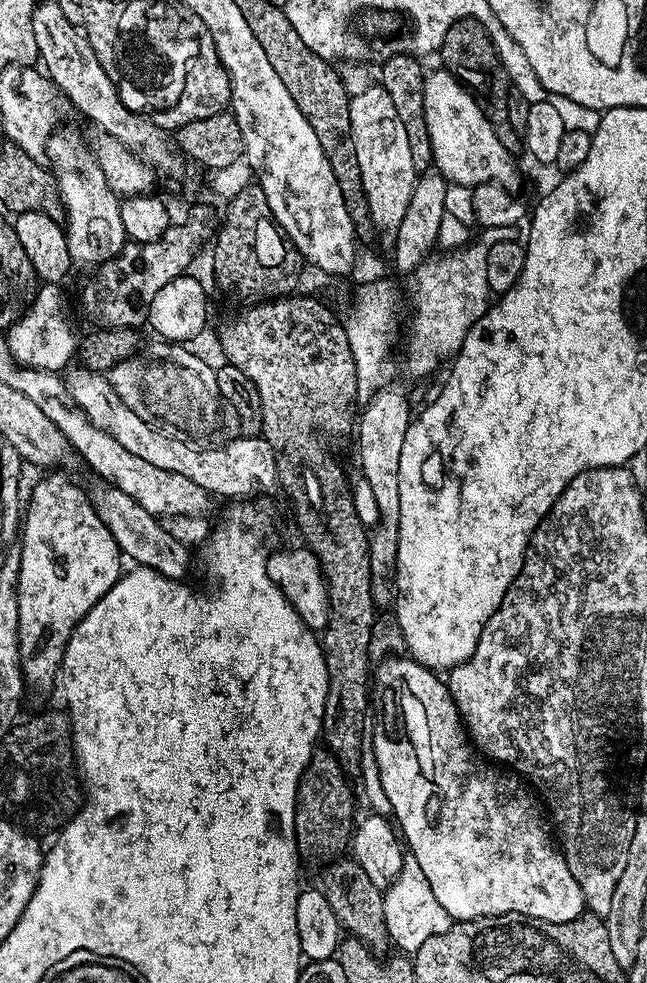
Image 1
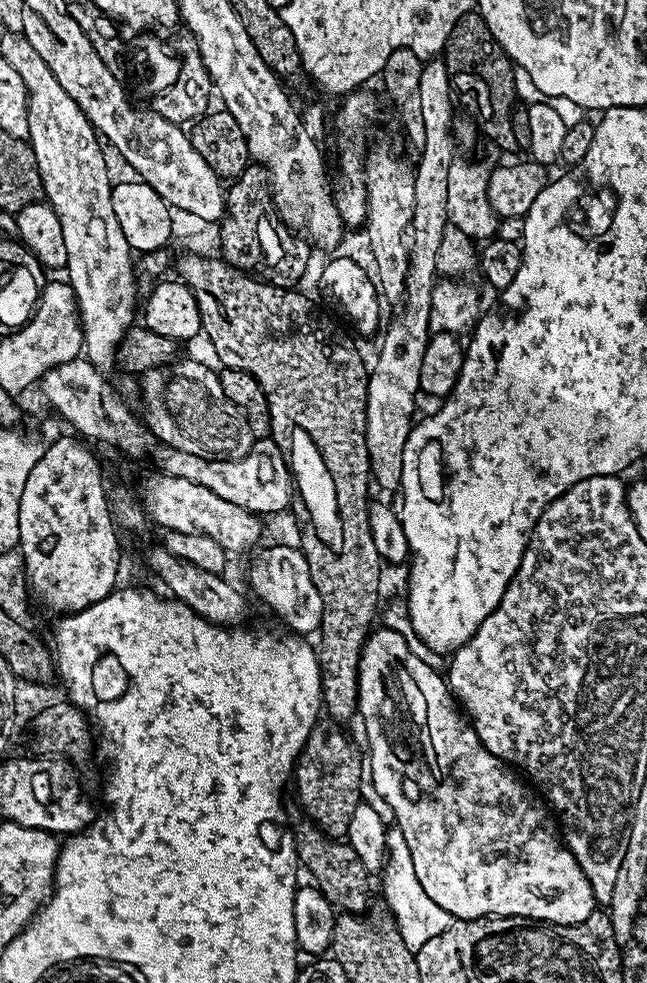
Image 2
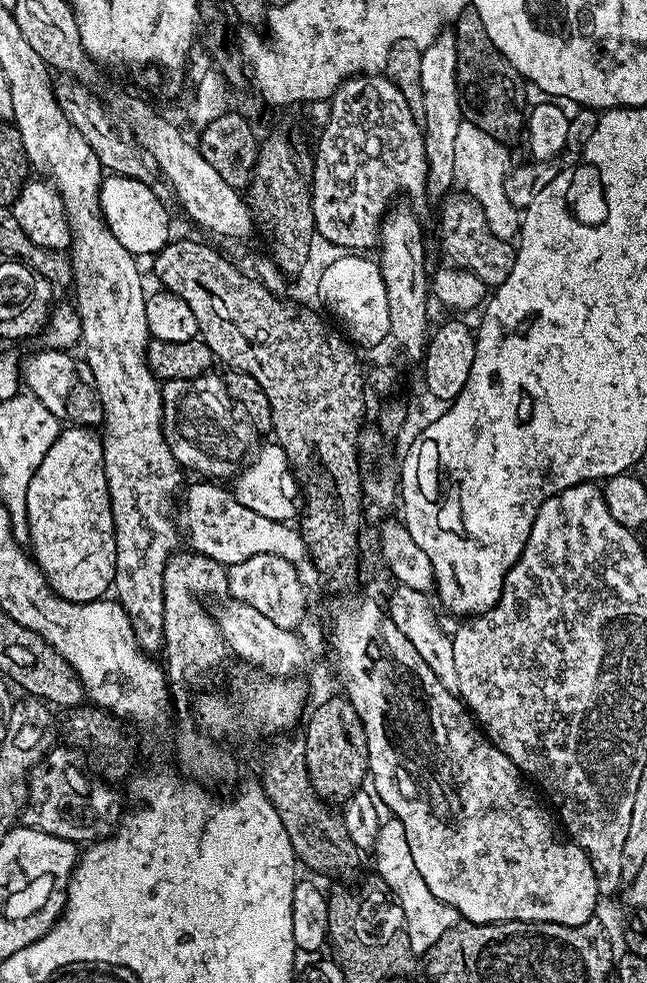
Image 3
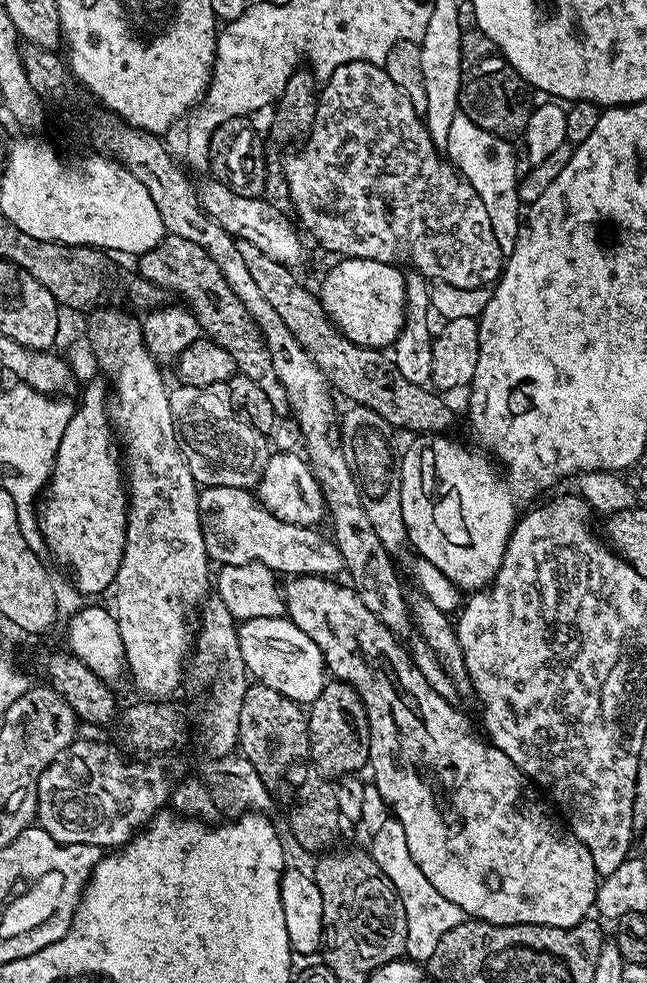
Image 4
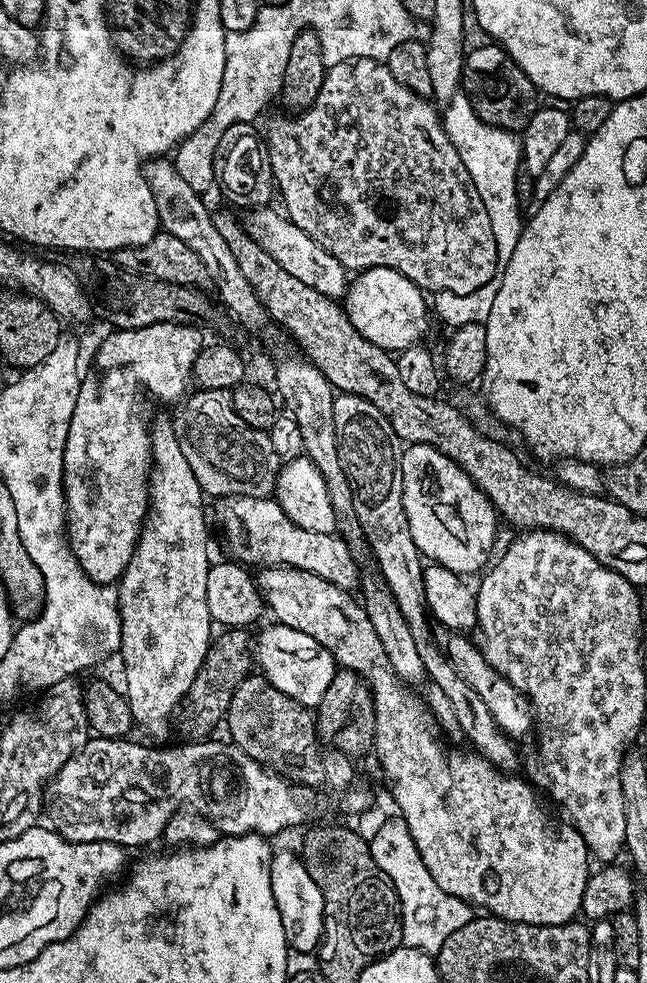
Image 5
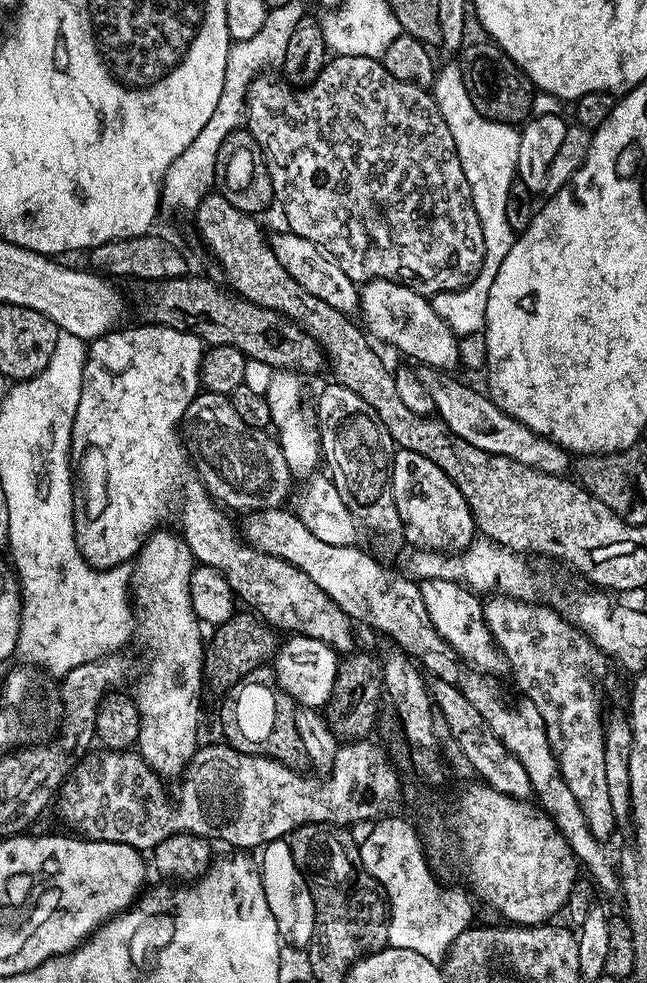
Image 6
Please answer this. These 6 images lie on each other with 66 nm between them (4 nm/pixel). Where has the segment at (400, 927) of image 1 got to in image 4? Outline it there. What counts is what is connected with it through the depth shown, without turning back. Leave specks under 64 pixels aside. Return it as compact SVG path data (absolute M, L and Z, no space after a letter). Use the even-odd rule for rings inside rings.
M395 818L387 819L377 826L376 833L372 836L370 851L386 878L390 878L406 910L408 937L404 951L407 959L413 962L427 962L444 935L454 930L454 926L464 923L466 917L461 908L450 902L450 898L442 898L442 894L438 894L438 890L430 886L430 878L426 878L426 874L418 870L414 858L410 858L410 846L406 846L406 830Z

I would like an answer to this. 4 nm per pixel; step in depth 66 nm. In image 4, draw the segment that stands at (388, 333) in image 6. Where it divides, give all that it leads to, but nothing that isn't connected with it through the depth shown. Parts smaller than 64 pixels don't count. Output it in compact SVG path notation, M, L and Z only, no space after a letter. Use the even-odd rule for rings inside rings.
M340 258L337 264L324 276L324 281L318 287L320 305L324 307L324 313L344 337L363 348L375 348L388 350L395 345L400 337L400 331L404 329L406 319L406 301L404 298L403 271L399 272L396 264L387 264L377 260L363 260L362 258Z

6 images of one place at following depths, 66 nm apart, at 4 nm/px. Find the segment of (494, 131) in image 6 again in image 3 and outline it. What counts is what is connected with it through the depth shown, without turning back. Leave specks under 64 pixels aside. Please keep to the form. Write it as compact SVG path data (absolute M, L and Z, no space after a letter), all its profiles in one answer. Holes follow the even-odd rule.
M464 120L455 139L454 184L459 191L478 202L487 229L492 235L498 239L513 241L519 235L520 212L511 204L504 192L505 178L511 165L508 152L507 145Z

